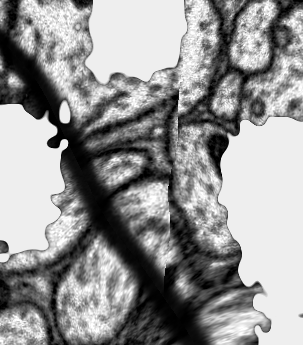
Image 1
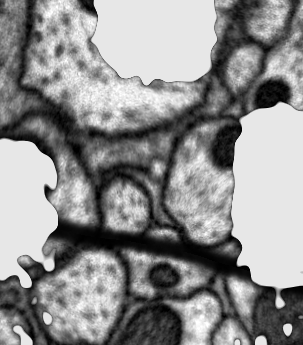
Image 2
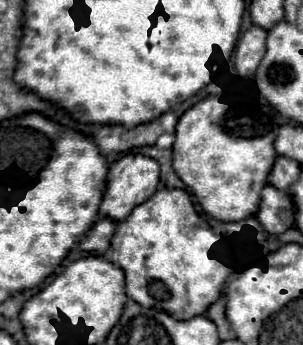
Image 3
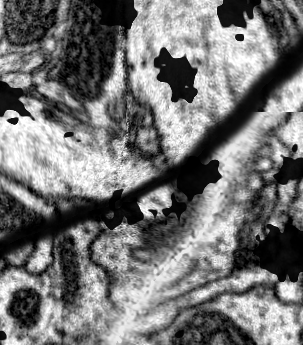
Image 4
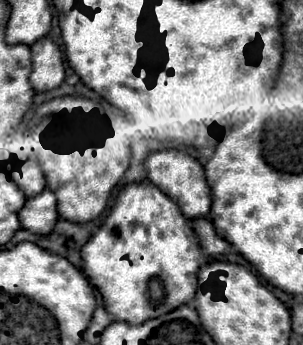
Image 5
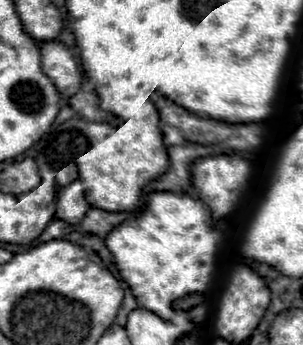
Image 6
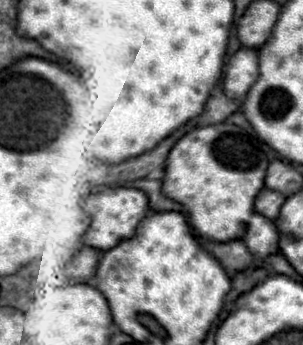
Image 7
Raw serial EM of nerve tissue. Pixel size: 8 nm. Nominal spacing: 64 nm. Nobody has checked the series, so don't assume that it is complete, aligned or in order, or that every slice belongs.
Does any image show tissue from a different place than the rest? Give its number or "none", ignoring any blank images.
4

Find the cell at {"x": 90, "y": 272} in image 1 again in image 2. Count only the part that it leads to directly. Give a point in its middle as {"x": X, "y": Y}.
{"x": 79, "y": 304}

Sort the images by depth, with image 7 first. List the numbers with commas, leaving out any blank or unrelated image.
7, 6, 2, 3, 5, 1

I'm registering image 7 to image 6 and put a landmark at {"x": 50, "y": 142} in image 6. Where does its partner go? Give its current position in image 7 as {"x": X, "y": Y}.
{"x": 256, "y": 146}

